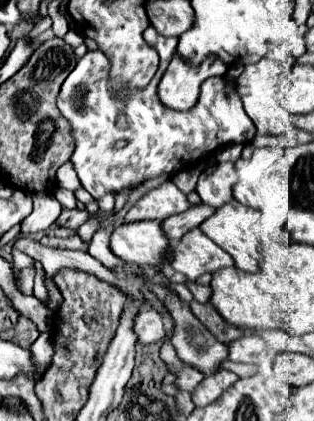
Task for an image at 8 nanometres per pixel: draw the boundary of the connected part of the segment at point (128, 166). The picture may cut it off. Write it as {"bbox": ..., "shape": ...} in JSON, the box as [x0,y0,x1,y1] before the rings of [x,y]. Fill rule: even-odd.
{"bbox":[58,26,256,200],"shape":[[[150,26],[144,32],[144,40],[160,54],[160,68],[154,80],[146,86],[146,90],[140,90],[138,96],[128,96],[126,102],[118,102],[118,98],[108,96],[108,58],[100,50],[88,52],[78,60],[78,66],[62,84],[58,96],[58,108],[70,120],[72,136],[76,140],[72,164],[82,186],[96,200],[106,194],[118,194],[126,188],[136,188],[162,174],[172,176],[184,166],[190,166],[192,158],[204,158],[218,146],[252,142],[256,136],[254,122],[248,120],[234,84],[226,78],[208,78],[202,84],[198,104],[188,112],[176,112],[162,106],[156,86],[168,66],[164,50],[166,38],[156,34],[156,30]],[[120,114],[126,116],[126,128],[116,126],[116,118]],[[120,140],[124,140],[126,146],[116,148],[116,142]]]}

